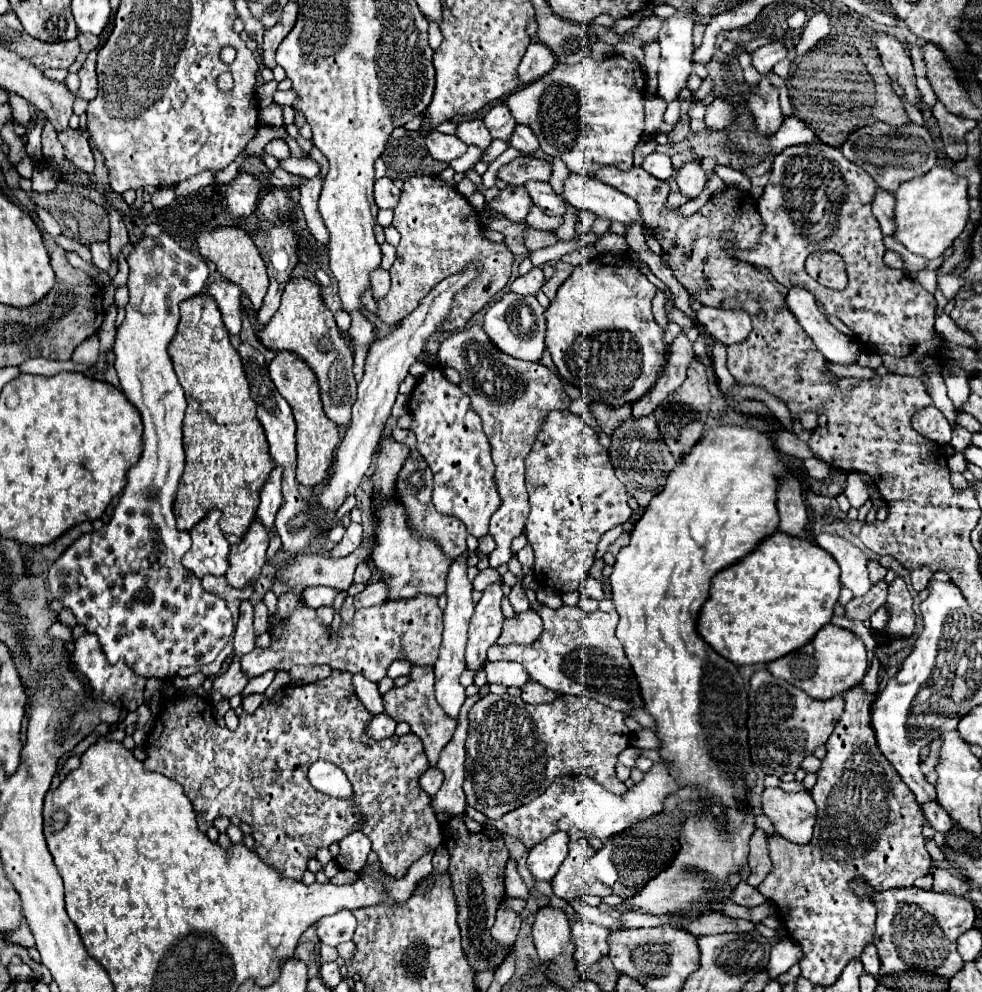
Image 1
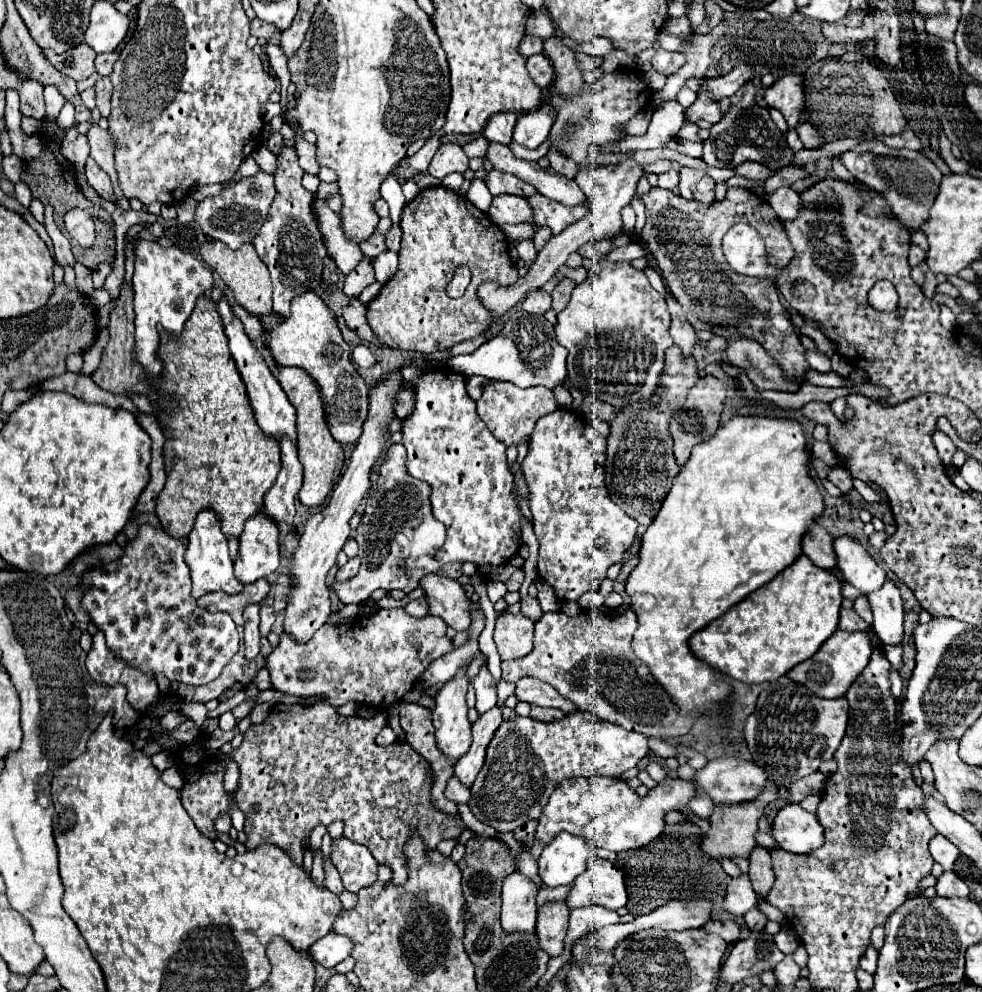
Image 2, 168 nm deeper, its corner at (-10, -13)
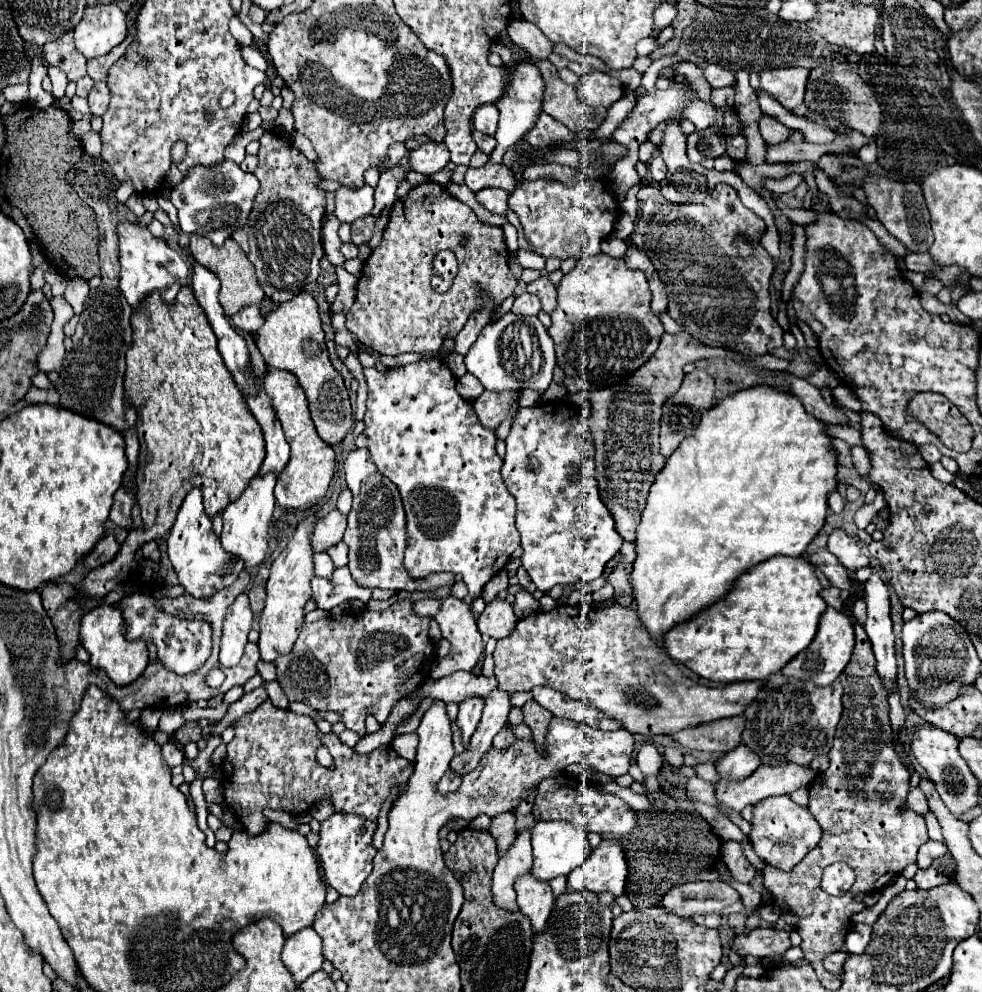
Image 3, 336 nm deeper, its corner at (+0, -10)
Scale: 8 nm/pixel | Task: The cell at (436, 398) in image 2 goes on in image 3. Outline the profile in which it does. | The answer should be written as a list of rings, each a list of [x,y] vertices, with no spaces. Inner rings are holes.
[[[432,358],[432,360],[420,360],[416,364],[406,364],[406,366],[400,366],[400,368],[390,368],[386,372],[378,372],[376,368],[364,368],[364,376],[366,376],[366,382],[368,382],[368,412],[366,412],[366,430],[364,434],[368,436],[368,450],[372,454],[372,460],[376,462],[376,466],[380,468],[380,472],[390,478],[398,488],[400,488],[400,494],[404,496],[404,510],[406,510],[406,518],[408,518],[408,546],[406,546],[406,554],[404,554],[404,566],[406,570],[410,570],[410,574],[414,578],[424,578],[432,572],[454,572],[454,574],[462,574],[468,590],[470,590],[470,596],[478,598],[482,594],[482,588],[484,584],[494,576],[498,574],[510,554],[520,546],[520,534],[514,526],[514,516],[516,516],[516,502],[514,498],[510,496],[508,488],[504,486],[504,480],[500,476],[500,468],[502,468],[502,460],[500,456],[496,454],[496,434],[486,430],[474,410],[472,410],[472,404],[466,402],[458,392],[456,392],[456,376],[450,372],[450,368],[438,360],[438,358]]]

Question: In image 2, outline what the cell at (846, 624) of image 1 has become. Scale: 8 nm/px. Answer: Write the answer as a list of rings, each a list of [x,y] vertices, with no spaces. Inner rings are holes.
[[[842,609],[840,613],[840,629],[844,631],[868,631],[868,623],[864,623],[854,609]]]

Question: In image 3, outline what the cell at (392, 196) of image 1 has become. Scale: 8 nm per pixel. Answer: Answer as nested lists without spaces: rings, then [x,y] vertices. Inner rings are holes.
[[[364,184],[356,190],[346,190],[340,186],[336,192],[336,216],[340,222],[354,222],[374,210],[374,188]]]

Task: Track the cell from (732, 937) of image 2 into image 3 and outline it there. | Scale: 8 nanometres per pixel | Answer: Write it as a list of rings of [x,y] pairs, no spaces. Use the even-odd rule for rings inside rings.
[[[702,914],[702,916],[696,916],[696,918],[694,918],[696,924],[704,926],[704,928],[714,928],[714,930],[720,928],[720,920],[722,920],[722,918],[720,918],[718,914]]]

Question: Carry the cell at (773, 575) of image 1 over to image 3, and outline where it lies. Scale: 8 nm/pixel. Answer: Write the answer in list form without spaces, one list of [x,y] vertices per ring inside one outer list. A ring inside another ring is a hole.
[[[770,558],[768,562],[754,566],[742,578],[738,578],[728,598],[716,602],[716,606],[710,606],[708,610],[704,610],[704,614],[698,614],[694,620],[674,626],[664,636],[664,648],[674,660],[682,662],[690,670],[712,682],[732,684],[746,680],[764,680],[770,674],[782,670],[786,662],[790,662],[798,652],[808,648],[808,644],[812,642],[818,630],[818,622],[828,608],[826,602],[820,598],[820,592],[822,586],[816,578],[814,566],[806,558]]]

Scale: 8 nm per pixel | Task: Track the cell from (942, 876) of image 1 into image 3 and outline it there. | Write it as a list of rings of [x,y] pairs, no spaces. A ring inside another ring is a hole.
[[[934,868],[918,870],[916,876],[914,876],[914,880],[916,880],[918,888],[922,888],[922,890],[930,890],[930,888],[936,888],[936,886],[942,886],[942,884],[948,884],[948,882],[950,882],[948,876],[940,874],[940,872],[934,870]]]

